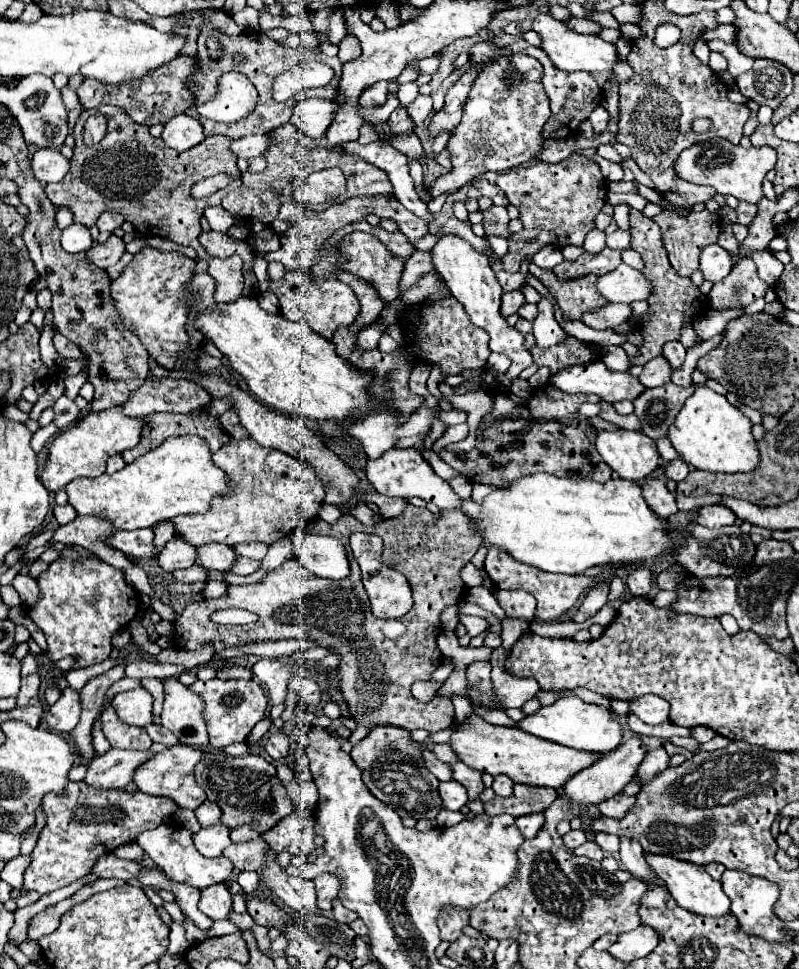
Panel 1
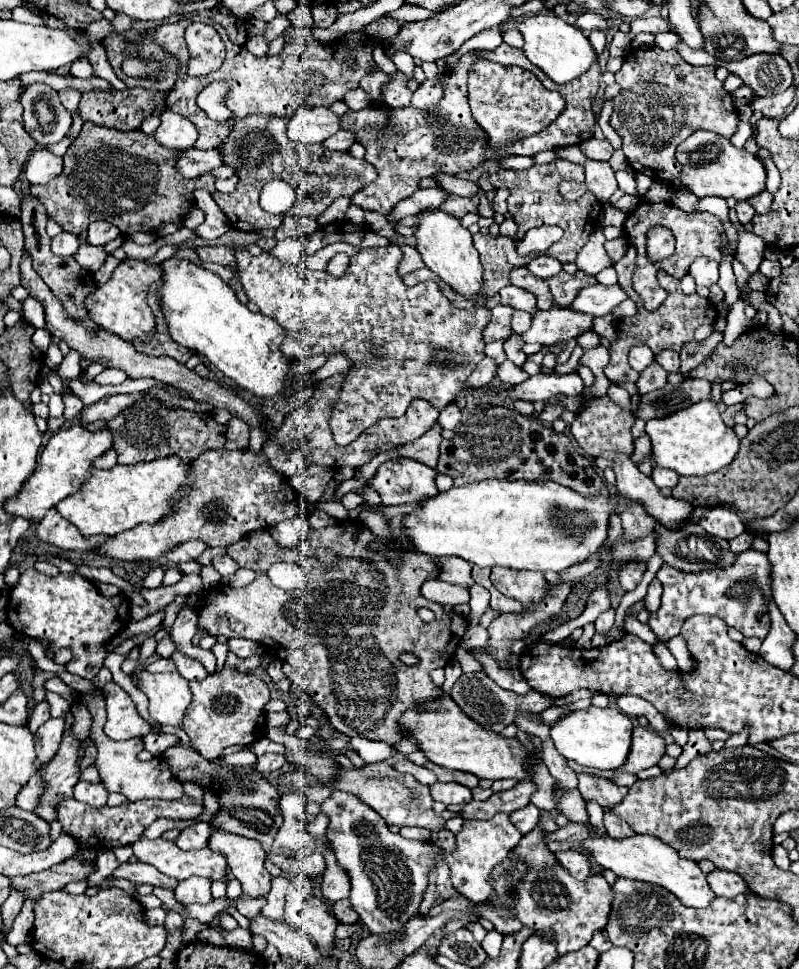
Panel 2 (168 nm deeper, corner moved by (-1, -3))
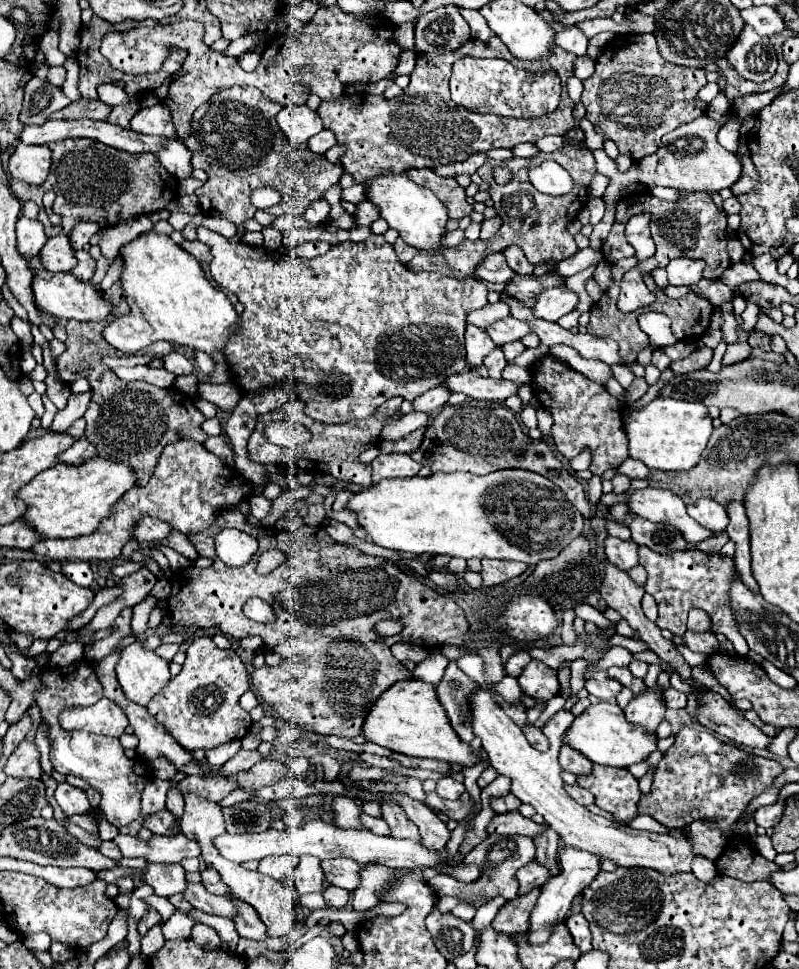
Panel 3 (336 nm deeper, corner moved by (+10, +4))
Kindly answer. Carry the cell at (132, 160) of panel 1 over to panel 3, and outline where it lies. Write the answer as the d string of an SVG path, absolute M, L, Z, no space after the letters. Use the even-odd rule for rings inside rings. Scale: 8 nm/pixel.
M65 139L51 143L49 149L53 151L53 165L49 179L43 185L29 187L23 181L11 181L11 193L17 199L31 199L41 207L39 221L43 223L47 237L67 235L79 219L95 221L101 227L109 227L127 219L129 215L149 215L165 209L165 205L173 197L175 183L167 173L157 169L157 157L153 153L123 153L91 139ZM49 189L57 193L57 199L51 209L53 213L61 215L61 225L49 223L49 215L47 211L43 211L41 197Z

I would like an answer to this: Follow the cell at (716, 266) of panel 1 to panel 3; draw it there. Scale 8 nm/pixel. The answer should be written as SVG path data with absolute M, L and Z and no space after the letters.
M675 259L675 261L669 261L665 271L667 271L669 285L693 285L701 279L703 261Z

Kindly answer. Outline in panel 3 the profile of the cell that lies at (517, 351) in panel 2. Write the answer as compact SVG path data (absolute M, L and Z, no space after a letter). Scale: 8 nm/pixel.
M497 347L491 355L485 357L483 365L487 367L489 377L493 377L493 379L501 379L501 371L503 371L505 365L507 365L507 363L505 363L505 357L503 357L503 351Z

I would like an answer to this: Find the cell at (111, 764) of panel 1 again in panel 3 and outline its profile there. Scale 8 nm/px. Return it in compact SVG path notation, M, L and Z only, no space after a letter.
M61 783L55 789L55 799L57 799L57 805L61 807L61 811L65 813L65 817L83 815L83 813L89 813L89 809L91 809L85 791L81 791L69 783Z

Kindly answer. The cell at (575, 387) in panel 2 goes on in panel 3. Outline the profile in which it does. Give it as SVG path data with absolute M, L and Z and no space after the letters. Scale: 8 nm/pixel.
M461 371L445 379L445 387L451 393L463 393L477 401L505 401L519 391L519 385L511 385L505 379L485 379L475 371Z

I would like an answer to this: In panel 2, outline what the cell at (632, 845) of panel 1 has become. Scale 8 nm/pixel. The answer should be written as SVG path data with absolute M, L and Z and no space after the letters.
M604 810L604 826L606 826L608 834L614 840L622 840L622 838L628 838L628 836L634 836L634 830L624 820L620 820L614 814L610 814L610 810Z

